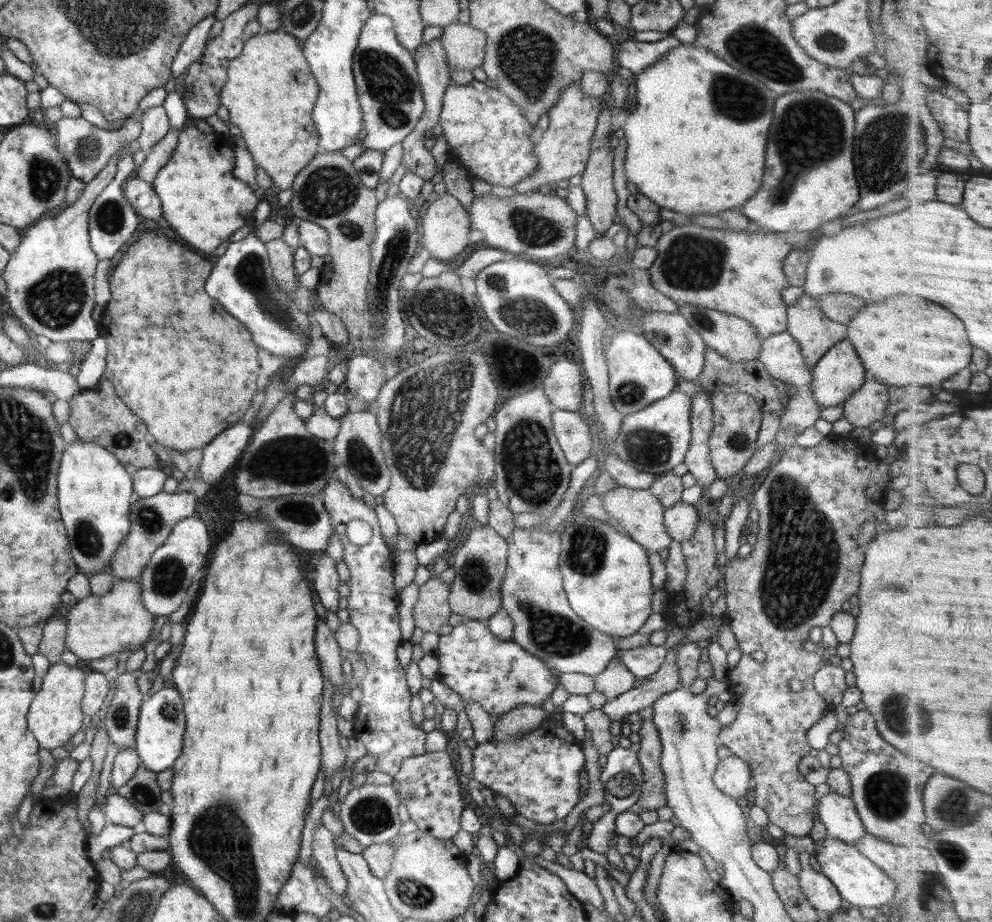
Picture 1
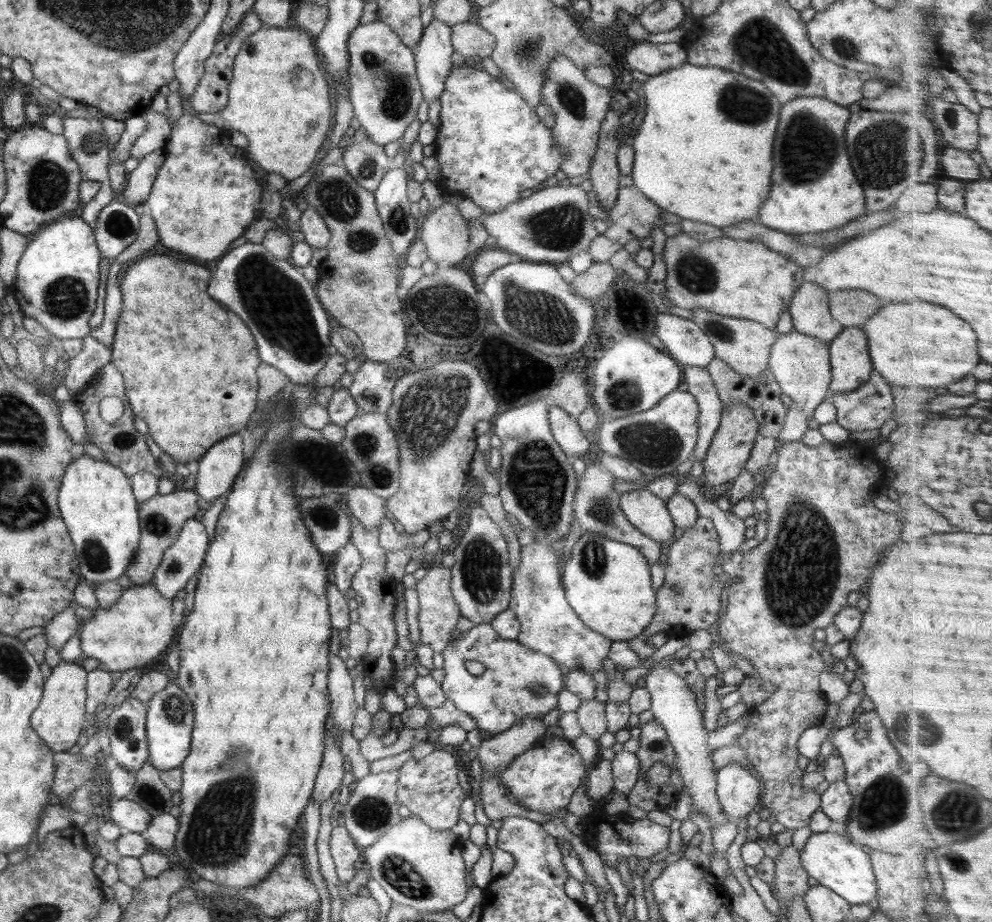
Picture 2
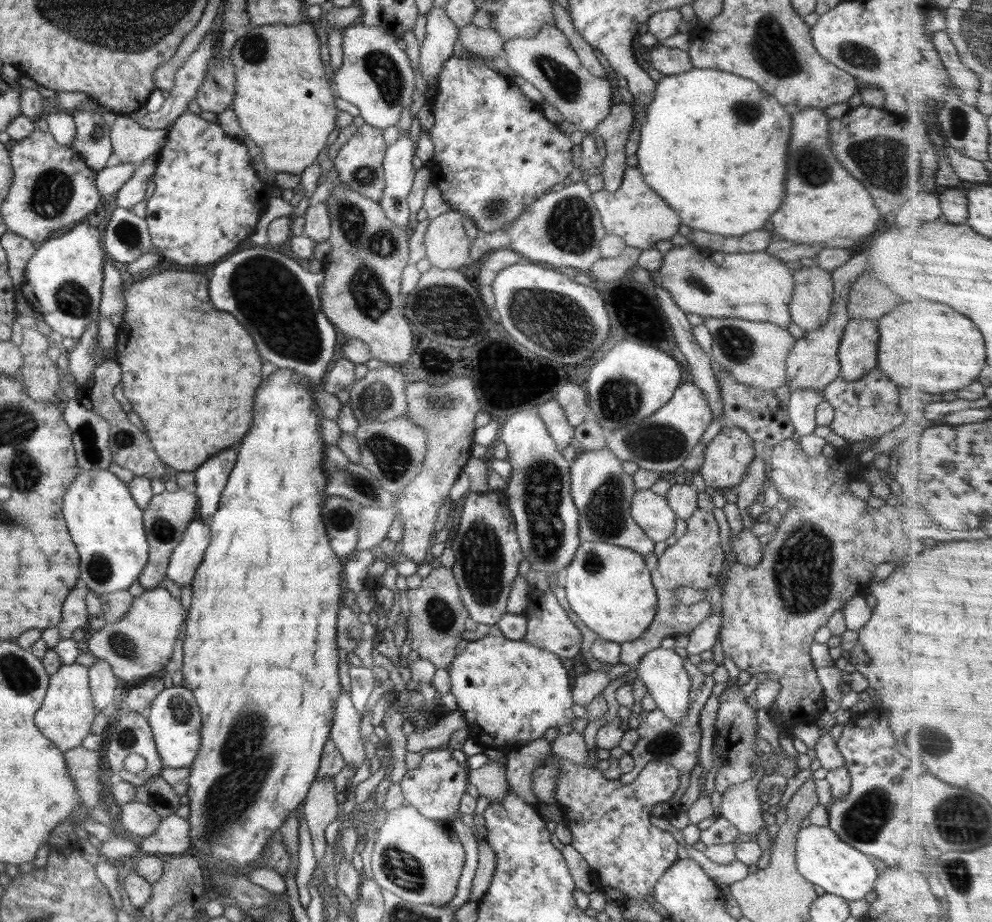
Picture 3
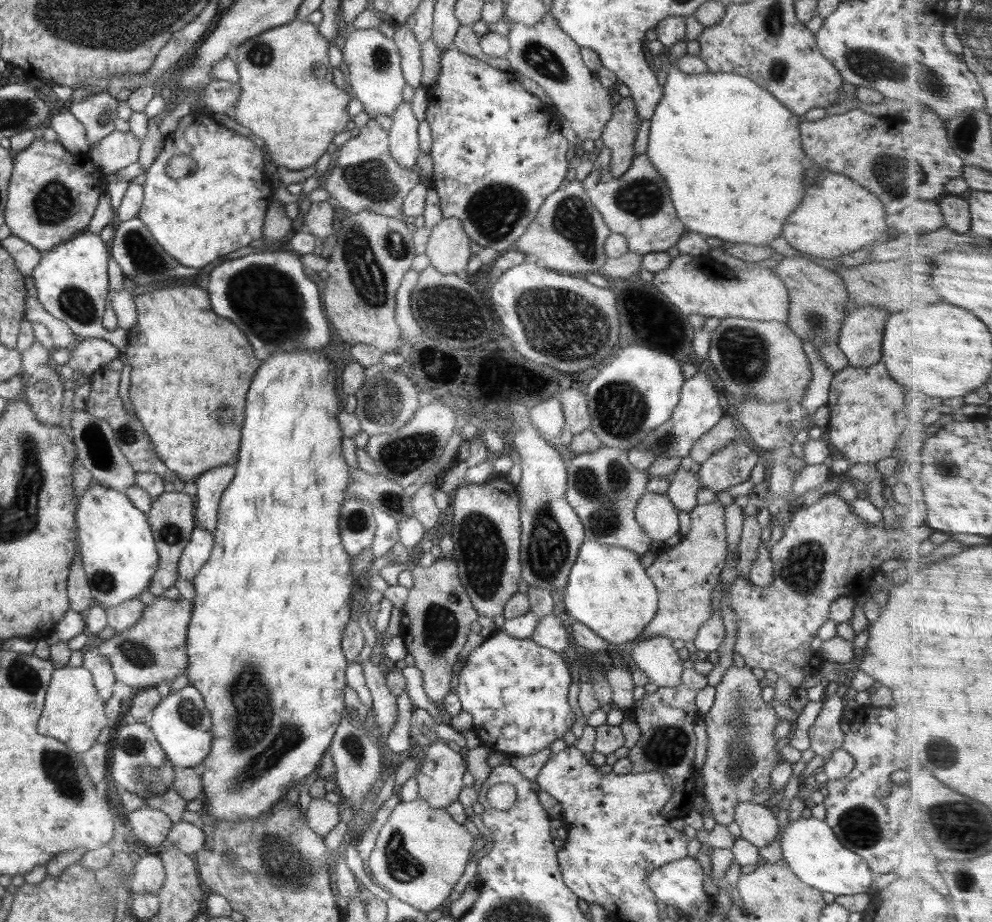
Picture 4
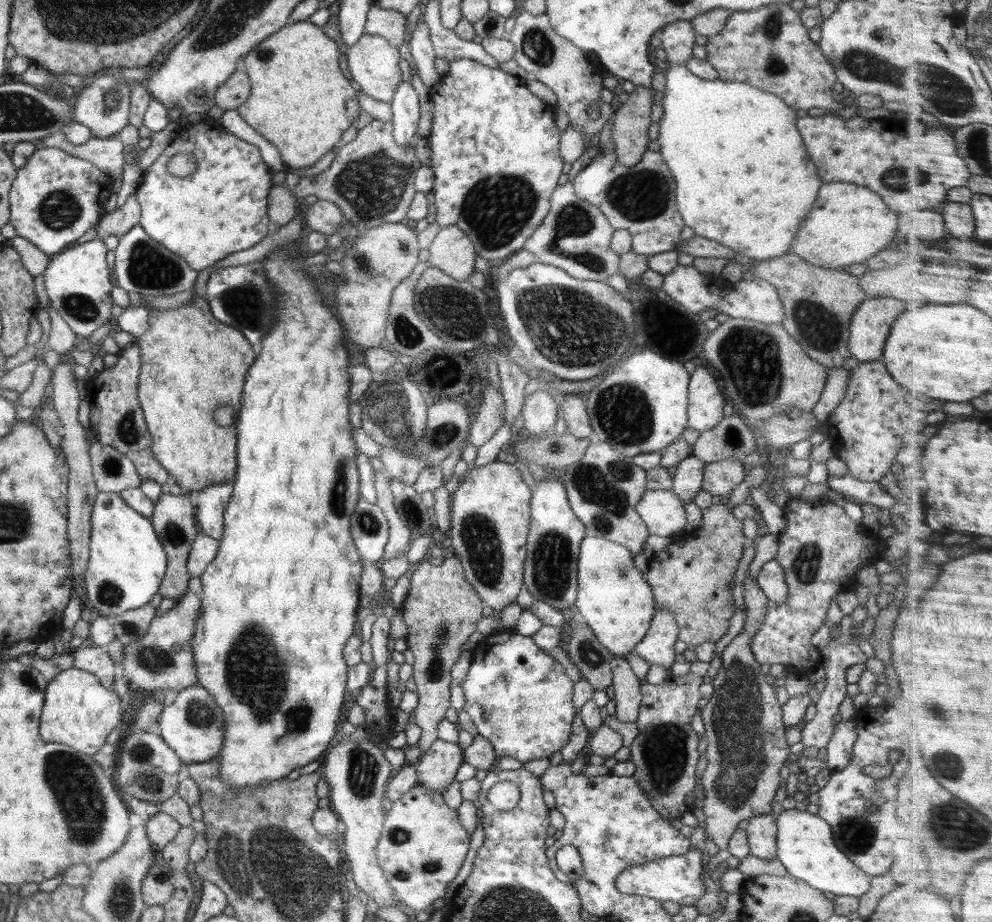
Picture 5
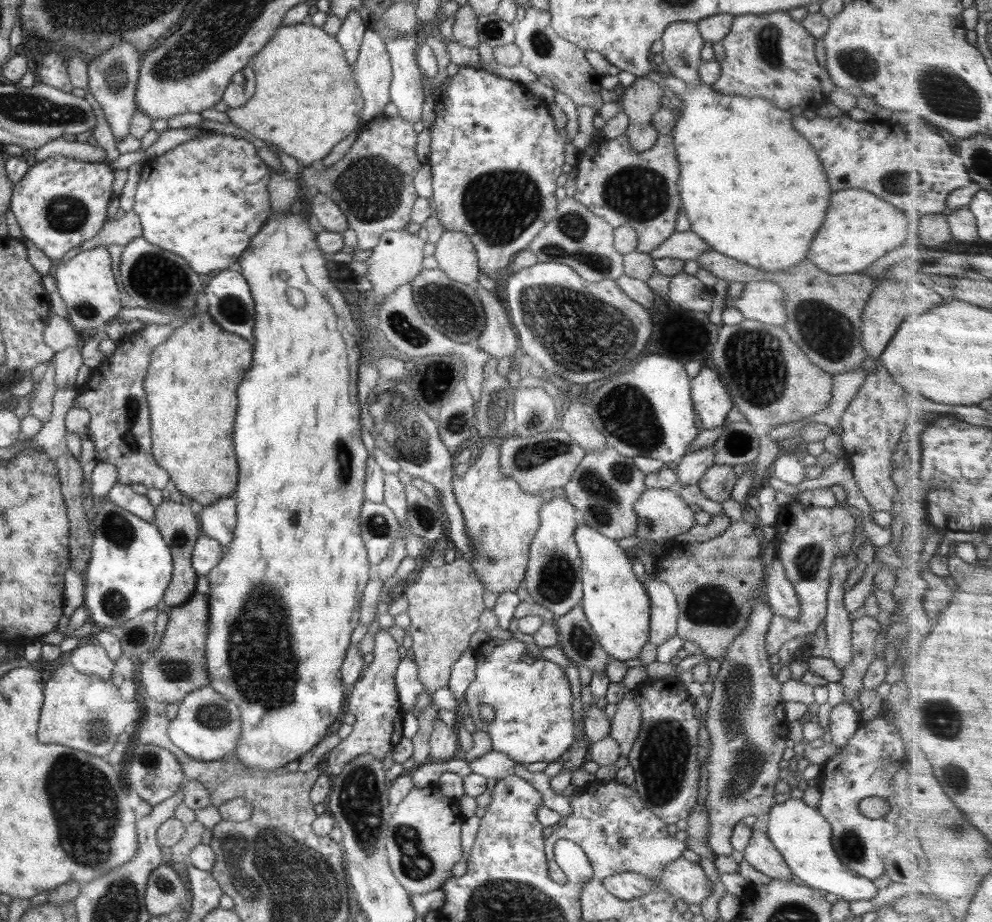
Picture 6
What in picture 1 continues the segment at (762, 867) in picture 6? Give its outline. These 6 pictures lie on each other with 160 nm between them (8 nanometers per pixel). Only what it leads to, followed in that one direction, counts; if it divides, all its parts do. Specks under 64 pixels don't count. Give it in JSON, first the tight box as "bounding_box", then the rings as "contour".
{"bounding_box":[713,755,751,799],"contour":[[[736,755],[720,759],[713,774],[716,788],[732,799],[746,795],[751,779],[751,768]]]}

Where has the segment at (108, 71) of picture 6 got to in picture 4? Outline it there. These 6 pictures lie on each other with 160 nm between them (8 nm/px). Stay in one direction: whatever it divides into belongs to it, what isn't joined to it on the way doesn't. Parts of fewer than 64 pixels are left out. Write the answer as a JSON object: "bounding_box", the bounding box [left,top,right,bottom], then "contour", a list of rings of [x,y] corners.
{"bounding_box":[70,89,119,147],"contour":[[[106,89],[95,95],[72,101],[70,113],[80,121],[85,128],[88,142],[95,147],[114,129],[114,120],[119,118],[118,99],[115,99]]]}

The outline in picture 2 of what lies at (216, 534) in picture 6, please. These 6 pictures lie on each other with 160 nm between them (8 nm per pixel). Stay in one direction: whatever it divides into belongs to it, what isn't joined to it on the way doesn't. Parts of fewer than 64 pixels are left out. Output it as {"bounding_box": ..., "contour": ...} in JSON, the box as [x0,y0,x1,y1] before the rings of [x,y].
{"bounding_box":[194,432,244,503],"contour":[[[238,432],[231,434],[210,447],[210,449],[208,449],[208,451],[206,451],[206,453],[200,458],[200,467],[195,479],[194,491],[202,496],[204,500],[212,503],[216,498],[220,498],[222,494],[226,494],[226,492],[231,490],[236,475],[243,468],[244,446],[242,441],[242,436]]]}

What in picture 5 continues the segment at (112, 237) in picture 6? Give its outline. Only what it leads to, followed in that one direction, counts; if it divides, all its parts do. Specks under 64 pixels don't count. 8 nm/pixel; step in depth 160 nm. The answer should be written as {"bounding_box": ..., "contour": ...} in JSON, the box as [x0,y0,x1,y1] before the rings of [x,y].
{"bounding_box":[96,193,141,241],"contour":[[[134,193],[128,197],[120,209],[115,209],[114,212],[101,217],[96,237],[104,241],[110,234],[116,237],[124,236],[133,226],[139,224],[140,217],[141,206]]]}

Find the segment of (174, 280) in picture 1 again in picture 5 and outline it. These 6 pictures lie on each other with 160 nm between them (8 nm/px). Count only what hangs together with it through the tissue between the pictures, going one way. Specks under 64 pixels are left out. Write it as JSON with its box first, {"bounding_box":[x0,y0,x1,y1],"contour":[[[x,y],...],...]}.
{"bounding_box":[135,294,256,493],"contour":[[[202,294],[186,303],[186,306],[169,310],[152,310],[148,314],[148,330],[135,343],[140,348],[141,371],[136,396],[144,410],[147,429],[152,437],[151,450],[154,459],[176,478],[176,483],[189,493],[200,491],[213,484],[234,482],[237,469],[236,422],[222,428],[214,422],[214,410],[218,406],[232,406],[240,410],[240,396],[248,368],[252,366],[256,352],[252,352],[242,332],[218,322],[211,314],[208,301]]]}

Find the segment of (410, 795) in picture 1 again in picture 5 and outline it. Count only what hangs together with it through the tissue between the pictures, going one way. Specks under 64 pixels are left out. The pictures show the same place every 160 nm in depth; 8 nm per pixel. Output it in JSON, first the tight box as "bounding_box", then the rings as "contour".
{"bounding_box":[414,739,464,792],"contour":[[[436,739],[414,765],[419,784],[432,792],[446,792],[446,787],[456,781],[458,767],[464,763],[463,750],[458,742]]]}

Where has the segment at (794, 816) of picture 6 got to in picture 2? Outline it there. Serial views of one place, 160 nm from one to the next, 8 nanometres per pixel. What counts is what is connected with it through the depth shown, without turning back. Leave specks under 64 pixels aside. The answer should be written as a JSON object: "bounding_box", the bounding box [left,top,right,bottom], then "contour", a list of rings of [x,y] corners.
{"bounding_box":[800,831,877,905],"contour":[[[827,831],[812,833],[801,851],[800,861],[808,877],[818,880],[818,884],[830,888],[850,904],[874,905],[877,884],[867,849],[851,843],[841,832]]]}

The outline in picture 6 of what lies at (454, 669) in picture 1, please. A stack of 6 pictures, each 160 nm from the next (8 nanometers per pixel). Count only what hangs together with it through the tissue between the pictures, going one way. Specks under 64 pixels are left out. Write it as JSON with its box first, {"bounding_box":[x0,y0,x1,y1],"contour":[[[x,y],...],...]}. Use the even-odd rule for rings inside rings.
{"bounding_box":[465,637,577,764],"contour":[[[514,637],[508,640],[486,639],[475,649],[477,658],[475,679],[467,688],[465,699],[476,728],[490,735],[492,749],[507,754],[520,764],[551,763],[566,755],[575,741],[577,728],[574,727],[574,710],[572,709],[574,697],[564,669],[545,659],[540,653],[534,656],[530,653],[525,654],[525,645]],[[480,704],[489,704],[494,709],[495,715],[491,722],[482,719],[479,713]]]}

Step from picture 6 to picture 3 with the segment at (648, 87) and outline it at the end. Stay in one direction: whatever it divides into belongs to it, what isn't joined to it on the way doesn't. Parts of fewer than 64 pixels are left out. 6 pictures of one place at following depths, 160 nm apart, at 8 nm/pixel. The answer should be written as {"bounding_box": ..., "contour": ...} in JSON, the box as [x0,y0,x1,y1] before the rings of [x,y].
{"bounding_box":[598,102,633,192],"contour":[[[622,102],[610,110],[609,115],[598,123],[598,134],[605,144],[606,156],[600,165],[604,178],[604,189],[614,192],[620,188],[627,169],[625,146],[632,129],[633,111],[631,105]]]}

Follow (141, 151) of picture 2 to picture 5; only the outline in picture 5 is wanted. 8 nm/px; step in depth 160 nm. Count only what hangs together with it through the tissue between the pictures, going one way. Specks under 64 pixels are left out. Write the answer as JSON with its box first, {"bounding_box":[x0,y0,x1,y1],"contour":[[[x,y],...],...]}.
{"bounding_box":[42,131,125,179],"contour":[[[58,131],[44,138],[42,146],[62,149],[75,157],[86,159],[113,179],[122,177],[125,163],[124,145],[117,136],[90,137],[85,143],[76,146],[62,131]]]}

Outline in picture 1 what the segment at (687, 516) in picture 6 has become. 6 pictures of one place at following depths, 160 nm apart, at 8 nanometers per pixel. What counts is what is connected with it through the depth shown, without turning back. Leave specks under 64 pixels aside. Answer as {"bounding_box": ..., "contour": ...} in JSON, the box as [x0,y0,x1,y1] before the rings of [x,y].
{"bounding_box":[601,485,673,553],"contour":[[[618,485],[614,490],[602,494],[601,499],[614,524],[633,538],[634,542],[655,553],[669,548],[673,538],[666,532],[664,526],[665,508],[654,494],[650,494],[649,489],[633,489]]]}

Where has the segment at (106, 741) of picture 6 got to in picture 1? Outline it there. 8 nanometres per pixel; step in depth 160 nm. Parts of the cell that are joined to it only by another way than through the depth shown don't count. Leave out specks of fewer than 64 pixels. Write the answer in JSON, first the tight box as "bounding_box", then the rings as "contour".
{"bounding_box":[27,660,86,751],"contour":[[[62,660],[50,665],[43,676],[41,689],[35,693],[27,714],[27,727],[36,737],[40,748],[51,751],[70,742],[70,738],[80,730],[84,714],[81,709],[85,693],[86,673],[78,667],[70,666]]]}

